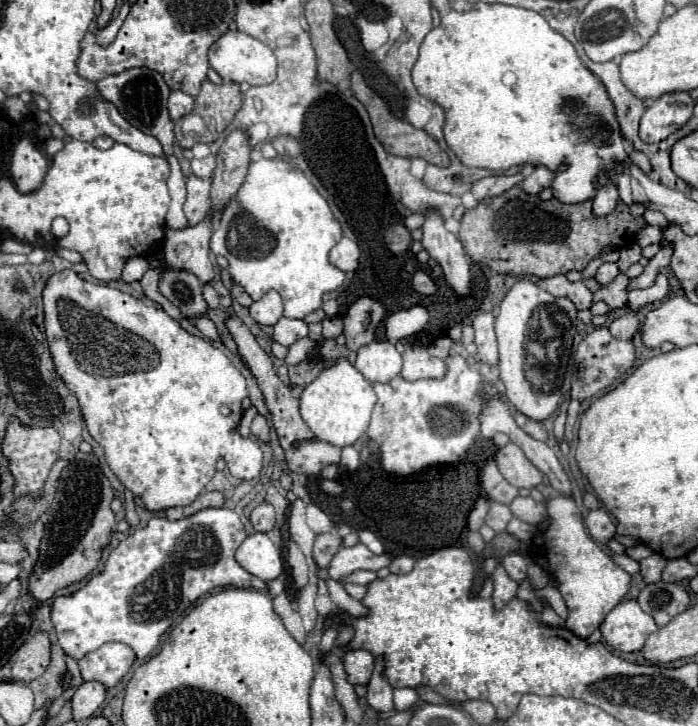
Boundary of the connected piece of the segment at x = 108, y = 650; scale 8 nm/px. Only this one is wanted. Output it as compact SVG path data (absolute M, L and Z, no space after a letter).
M109 642L89 652L79 660L83 680L103 682L107 688L115 686L133 666L135 652L121 642Z

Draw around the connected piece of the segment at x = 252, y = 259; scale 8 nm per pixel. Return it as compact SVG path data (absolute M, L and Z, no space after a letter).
M261 158L251 162L243 186L223 208L221 220L211 236L211 250L227 258L233 282L243 286L253 300L275 290L283 298L287 318L305 318L323 306L323 296L327 292L337 290L345 282L345 272L329 262L329 252L341 238L339 220L307 176L283 158Z

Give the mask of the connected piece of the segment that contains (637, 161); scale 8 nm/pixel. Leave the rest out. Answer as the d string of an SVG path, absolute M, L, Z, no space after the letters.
M633 150L631 154L629 154L629 158L631 158L631 162L635 164L635 166L639 166L645 174L649 174L649 170L651 170L651 164L649 164L649 158L643 154L643 152L637 152L637 150Z

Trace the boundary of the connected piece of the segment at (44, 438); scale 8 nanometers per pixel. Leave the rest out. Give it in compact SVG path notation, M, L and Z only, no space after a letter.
M13 418L5 434L3 452L9 458L9 468L17 480L15 494L39 496L47 480L47 474L59 456L59 434L55 428L23 428L21 422Z

